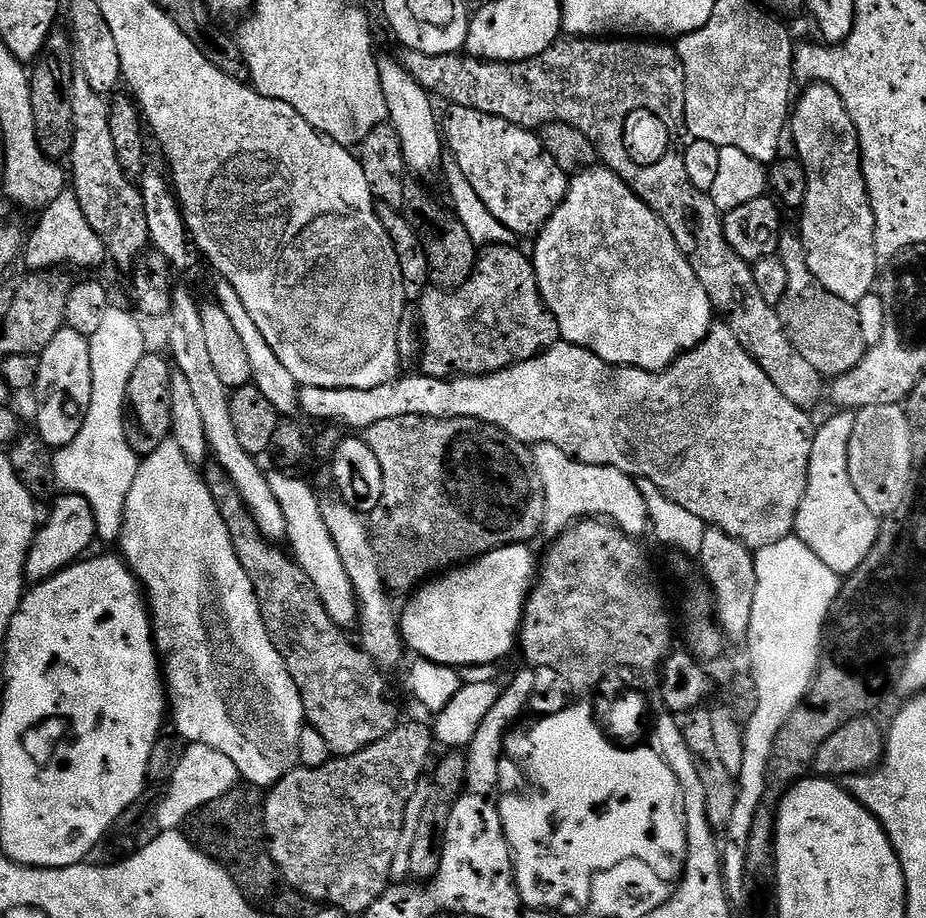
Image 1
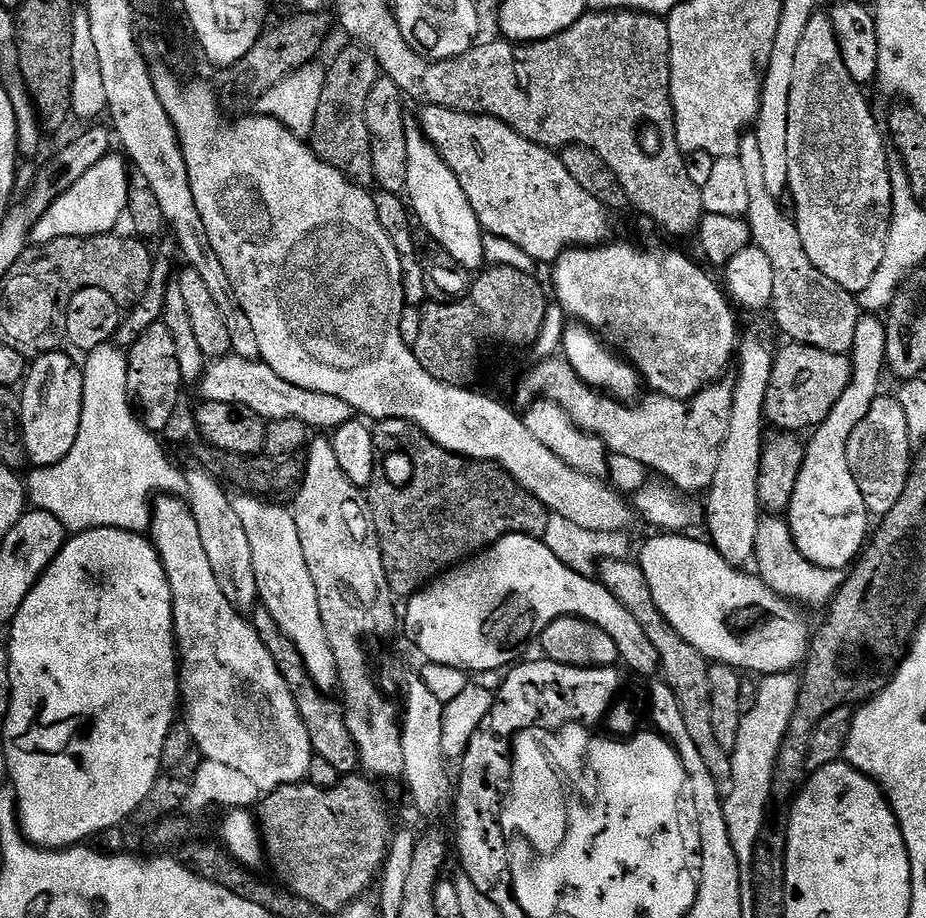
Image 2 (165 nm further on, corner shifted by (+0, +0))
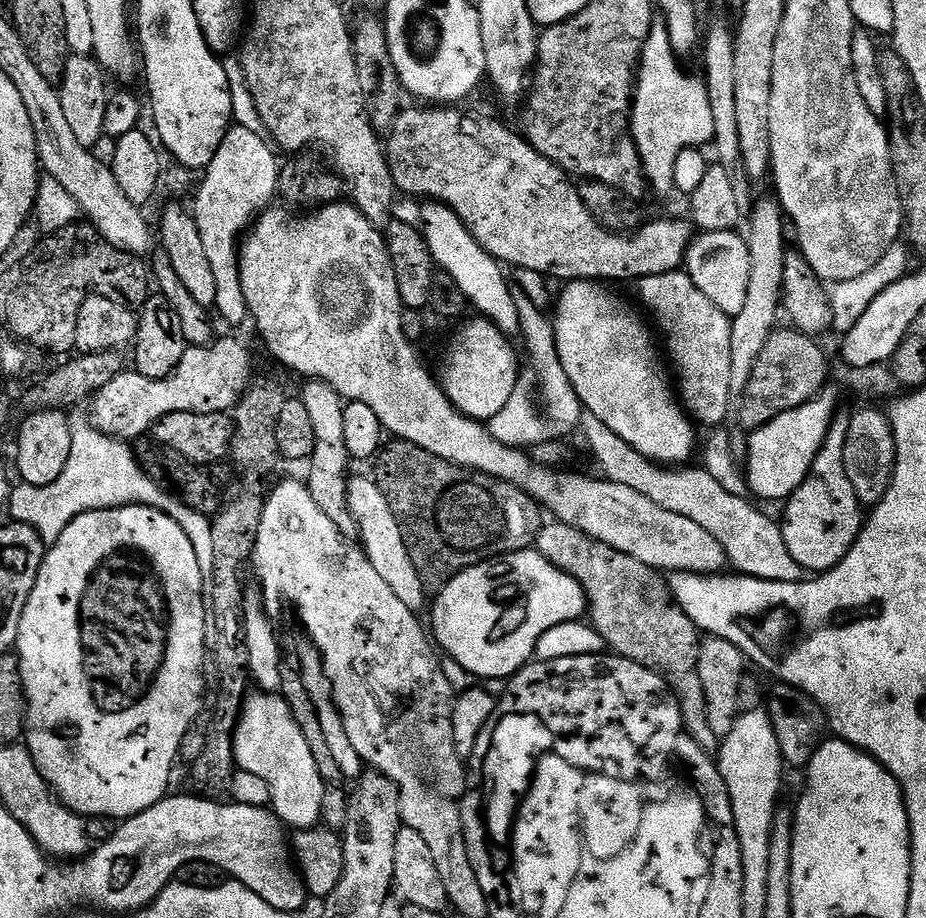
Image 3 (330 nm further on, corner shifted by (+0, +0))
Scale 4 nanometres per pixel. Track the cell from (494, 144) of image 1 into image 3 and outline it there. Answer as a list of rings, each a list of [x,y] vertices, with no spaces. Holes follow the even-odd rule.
[[[416,106],[420,108],[405,107],[396,121],[391,126],[386,136],[386,155],[390,174],[394,178],[397,189],[408,196],[421,196],[424,202],[439,202],[448,205],[462,218],[462,222],[470,230],[472,237],[490,253],[490,255],[499,260],[501,265],[509,266],[513,269],[525,268],[534,270],[539,276],[560,280],[559,282],[571,282],[573,280],[595,280],[597,282],[612,282],[608,280],[632,280],[639,282],[647,276],[661,276],[667,272],[677,271],[685,263],[688,248],[694,239],[694,228],[687,219],[684,220],[652,220],[640,225],[635,232],[631,234],[621,234],[611,232],[609,228],[604,228],[586,210],[586,206],[580,197],[580,189],[571,179],[566,178],[566,174],[554,162],[550,162],[538,150],[534,150],[532,145],[524,139],[519,131],[511,132],[500,120],[491,120],[488,116],[471,116],[468,112],[459,112],[461,109],[456,106]]]

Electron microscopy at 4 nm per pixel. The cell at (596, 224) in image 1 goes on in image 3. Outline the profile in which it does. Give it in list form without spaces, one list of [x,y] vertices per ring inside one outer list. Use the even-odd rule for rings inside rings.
[[[687,271],[647,276],[638,282],[638,288],[640,300],[656,319],[664,335],[664,344],[668,347],[668,356],[676,367],[675,383],[684,411],[697,425],[723,425],[728,416],[728,399],[734,396],[730,390],[731,319],[718,310],[718,306],[714,306],[714,302],[710,302],[710,298],[706,298],[698,286],[694,286]]]

